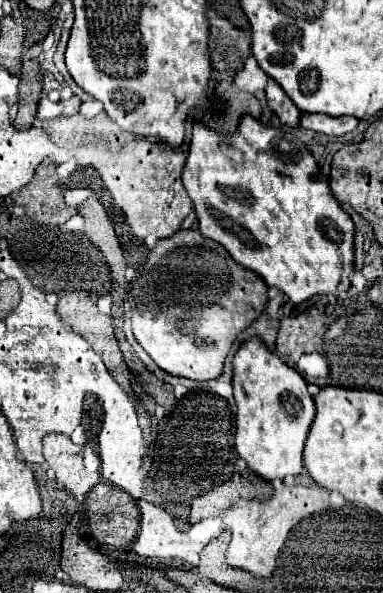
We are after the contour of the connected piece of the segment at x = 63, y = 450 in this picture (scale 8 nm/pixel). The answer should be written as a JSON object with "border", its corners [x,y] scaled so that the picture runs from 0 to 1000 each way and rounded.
{"border":[[[125,732],[115,739],[115,772],[141,796],[141,809],[178,833],[219,840],[245,823],[240,813],[219,813],[214,755],[198,752],[178,735]]]}

